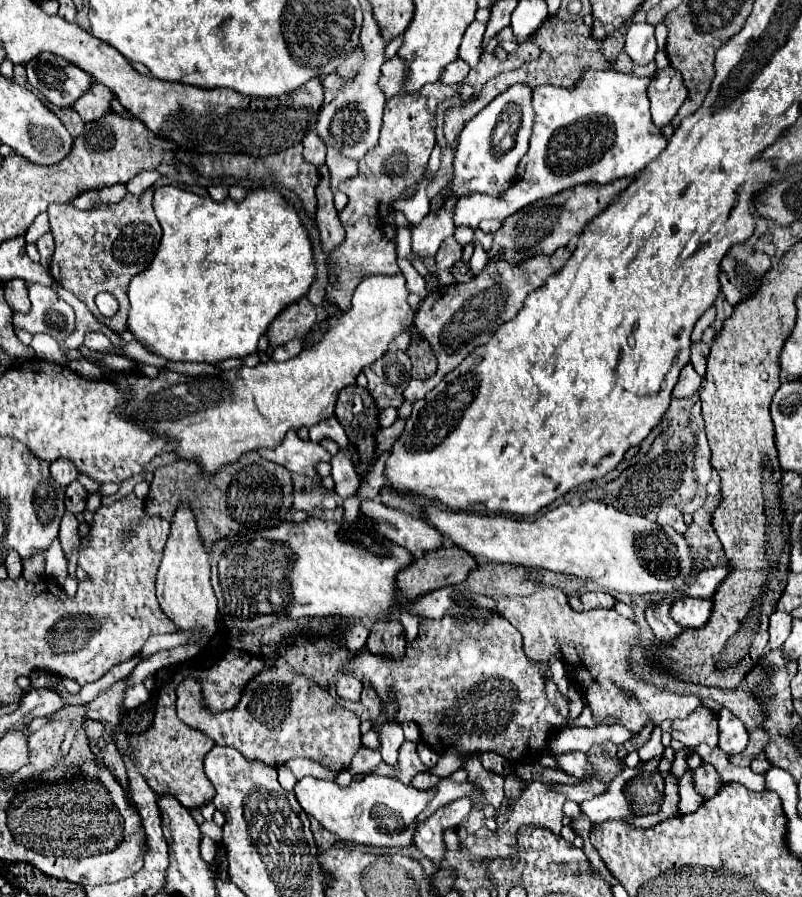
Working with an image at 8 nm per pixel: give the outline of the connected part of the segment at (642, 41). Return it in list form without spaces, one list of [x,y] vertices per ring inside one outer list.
[[[647,22],[631,24],[627,36],[625,36],[625,52],[631,56],[635,64],[649,64],[655,58],[657,42],[655,42],[655,26]]]

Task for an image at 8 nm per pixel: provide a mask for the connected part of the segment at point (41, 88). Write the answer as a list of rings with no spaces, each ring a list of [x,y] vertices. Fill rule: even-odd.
[[[33,60],[25,64],[25,70],[29,84],[61,108],[73,106],[95,84],[91,74],[67,60]]]

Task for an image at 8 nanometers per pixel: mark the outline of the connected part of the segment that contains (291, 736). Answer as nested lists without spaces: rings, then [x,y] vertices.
[[[277,662],[275,666],[265,668],[263,672],[259,672],[245,686],[239,704],[235,704],[235,708],[225,710],[225,712],[211,712],[209,708],[205,708],[203,706],[203,694],[201,694],[199,680],[187,676],[177,686],[177,716],[187,726],[207,734],[211,740],[215,740],[215,744],[219,744],[219,746],[233,746],[245,758],[267,762],[273,768],[285,764],[287,760],[291,760],[295,756],[305,756],[305,758],[313,758],[313,760],[325,764],[331,770],[341,772],[341,770],[349,768],[351,758],[355,756],[355,752],[361,746],[361,732],[359,732],[361,720],[359,720],[359,716],[355,712],[343,708],[341,704],[337,704],[337,700],[329,694],[327,688],[319,686],[317,682],[307,678],[305,674],[297,672],[287,662]]]

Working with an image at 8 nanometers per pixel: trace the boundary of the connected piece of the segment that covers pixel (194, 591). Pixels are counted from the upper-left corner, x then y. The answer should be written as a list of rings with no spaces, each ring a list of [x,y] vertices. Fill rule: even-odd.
[[[179,506],[171,520],[169,540],[165,544],[165,556],[157,576],[157,600],[163,612],[181,628],[189,630],[193,626],[205,626],[209,638],[217,632],[217,598],[211,588],[209,554],[199,538],[195,516],[189,506]]]

